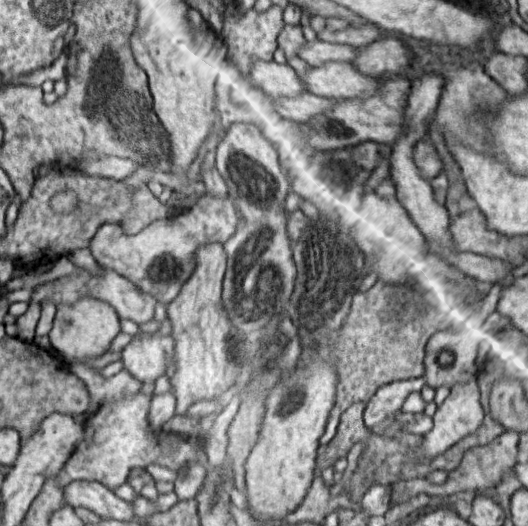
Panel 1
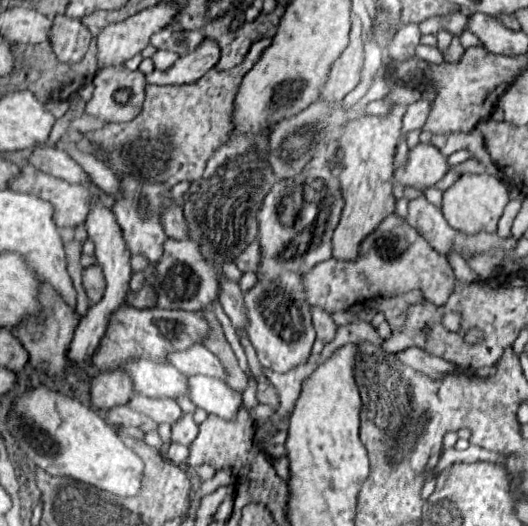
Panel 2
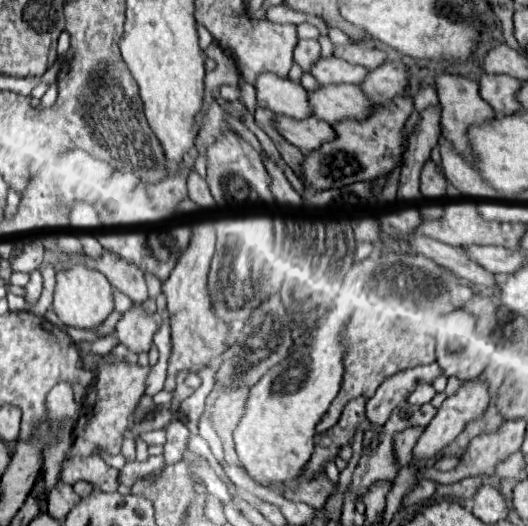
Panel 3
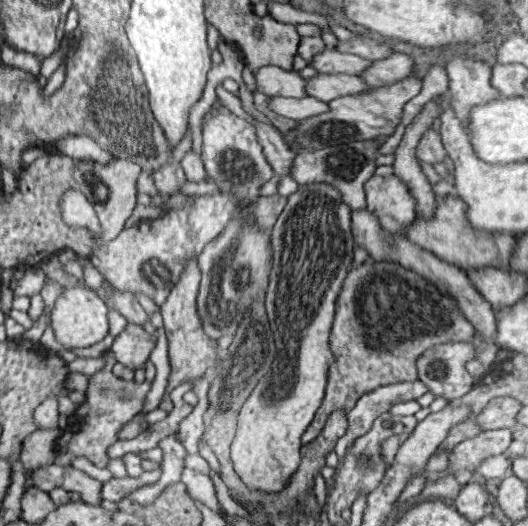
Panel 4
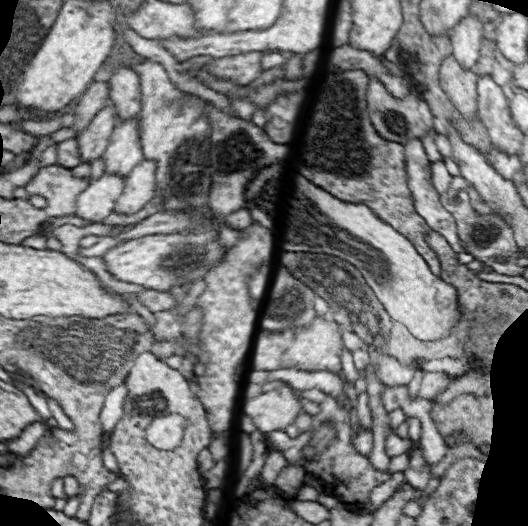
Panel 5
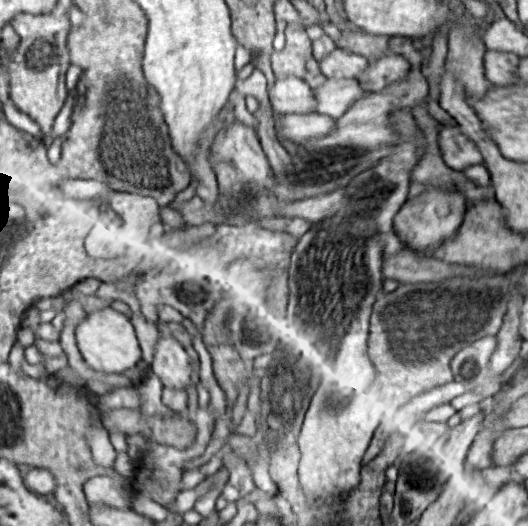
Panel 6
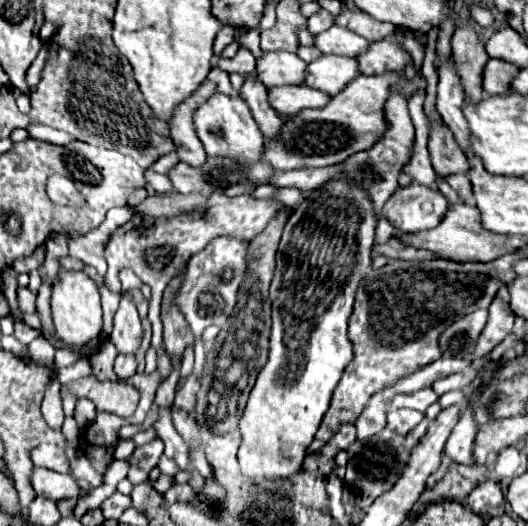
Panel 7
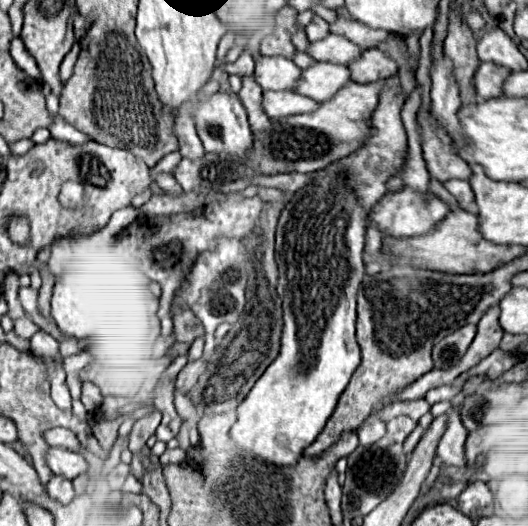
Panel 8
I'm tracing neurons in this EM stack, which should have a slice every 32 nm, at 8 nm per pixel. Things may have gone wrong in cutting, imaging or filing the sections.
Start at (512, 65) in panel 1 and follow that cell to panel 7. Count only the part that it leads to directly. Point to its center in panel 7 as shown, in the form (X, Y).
(496, 78)

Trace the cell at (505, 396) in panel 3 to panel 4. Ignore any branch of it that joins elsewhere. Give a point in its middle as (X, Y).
(499, 414)

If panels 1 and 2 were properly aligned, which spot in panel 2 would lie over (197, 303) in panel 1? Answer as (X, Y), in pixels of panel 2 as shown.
(366, 207)

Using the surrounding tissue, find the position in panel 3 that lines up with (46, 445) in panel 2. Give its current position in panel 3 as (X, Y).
(445, 8)

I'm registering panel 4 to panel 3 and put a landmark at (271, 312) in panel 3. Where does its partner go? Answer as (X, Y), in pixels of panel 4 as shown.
(258, 325)

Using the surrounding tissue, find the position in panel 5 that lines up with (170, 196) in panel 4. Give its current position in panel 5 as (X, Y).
(180, 334)

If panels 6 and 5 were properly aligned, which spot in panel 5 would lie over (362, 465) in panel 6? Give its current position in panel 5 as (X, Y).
(441, 277)

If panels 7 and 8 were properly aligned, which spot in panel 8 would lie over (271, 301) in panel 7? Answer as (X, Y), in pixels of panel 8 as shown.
(280, 300)

